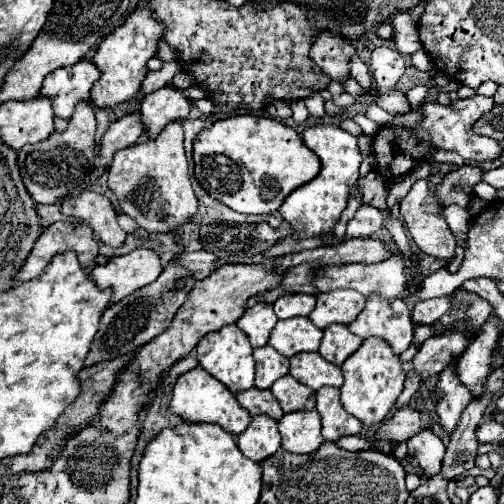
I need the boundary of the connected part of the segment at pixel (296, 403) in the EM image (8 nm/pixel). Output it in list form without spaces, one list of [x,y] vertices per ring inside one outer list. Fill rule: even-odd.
[[[284,376],[284,378],[276,380],[270,390],[286,414],[298,412],[298,410],[314,410],[314,406],[316,406],[314,392],[310,388],[306,388],[302,382],[294,380],[292,376]]]

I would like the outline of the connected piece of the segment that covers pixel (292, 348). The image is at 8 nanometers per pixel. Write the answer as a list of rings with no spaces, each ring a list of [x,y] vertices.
[[[308,318],[278,320],[268,344],[282,356],[292,358],[300,352],[316,352],[322,340],[322,330],[316,328]]]

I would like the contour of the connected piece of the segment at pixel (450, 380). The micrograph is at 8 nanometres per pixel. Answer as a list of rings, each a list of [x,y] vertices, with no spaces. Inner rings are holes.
[[[448,364],[442,370],[442,374],[438,376],[434,398],[436,398],[436,414],[438,414],[442,428],[452,432],[456,428],[464,408],[472,400],[470,392],[466,392],[466,388],[462,388],[462,382],[458,380],[458,376],[454,376],[454,364]]]

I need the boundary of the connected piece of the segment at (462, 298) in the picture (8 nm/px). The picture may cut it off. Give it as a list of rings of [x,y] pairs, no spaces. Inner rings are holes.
[[[462,288],[458,289],[452,297],[453,308],[446,314],[442,316],[442,320],[438,324],[432,324],[434,326],[434,334],[436,332],[442,332],[442,328],[450,328],[450,324],[458,324],[458,320],[470,320],[470,324],[474,324],[474,334],[478,334],[478,328],[490,318],[494,316],[492,312],[492,306],[482,300],[478,294],[474,292],[466,292]],[[462,302],[468,302],[466,308],[462,308],[460,304]]]

